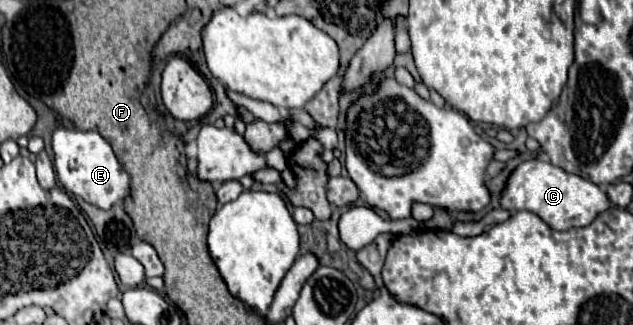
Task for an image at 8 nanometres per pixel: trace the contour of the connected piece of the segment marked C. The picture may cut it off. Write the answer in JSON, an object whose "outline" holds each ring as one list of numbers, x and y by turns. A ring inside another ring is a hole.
{"outline":[[522,161,506,179,506,187,500,195,500,205,510,213,516,211,530,211,538,215,546,225,556,231,568,231,572,227,586,227,590,225,596,215,610,207,608,195,602,187,594,185,592,181,566,173,564,169,546,163,546,161]]}

